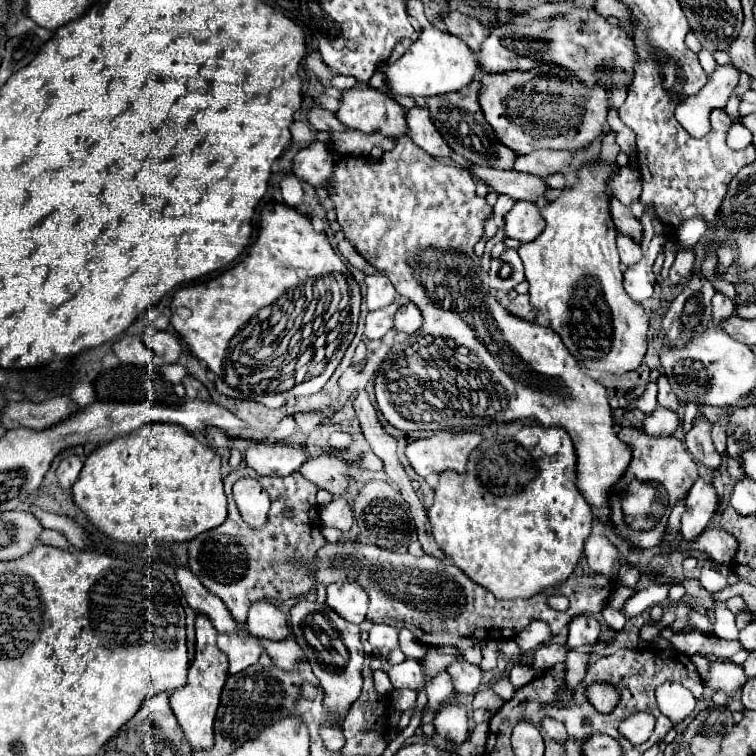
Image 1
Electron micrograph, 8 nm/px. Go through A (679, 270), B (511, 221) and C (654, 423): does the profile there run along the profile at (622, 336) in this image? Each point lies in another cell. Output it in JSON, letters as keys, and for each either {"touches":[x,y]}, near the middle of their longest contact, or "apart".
{"A":"apart","B":{"touches":[542,228]},"C":"apart"}

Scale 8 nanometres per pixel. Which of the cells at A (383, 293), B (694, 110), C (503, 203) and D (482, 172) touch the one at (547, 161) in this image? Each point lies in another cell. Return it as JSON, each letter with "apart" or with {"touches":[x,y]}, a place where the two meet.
{"A":"apart","B":"apart","C":"apart","D":{"touches":[528,173]}}

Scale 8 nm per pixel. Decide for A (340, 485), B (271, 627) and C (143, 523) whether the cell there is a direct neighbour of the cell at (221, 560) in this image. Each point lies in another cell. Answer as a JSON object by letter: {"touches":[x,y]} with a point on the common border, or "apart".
{"A":{"touches":[308,480]},"B":{"touches":[256,600]},"C":{"touches":[200,534]}}

